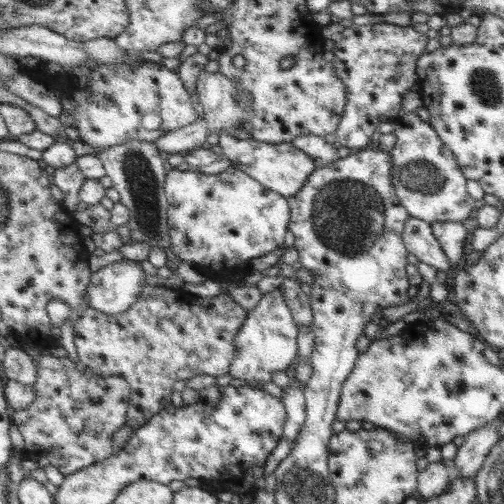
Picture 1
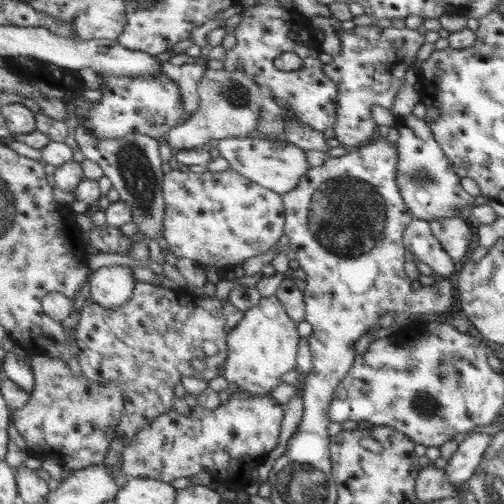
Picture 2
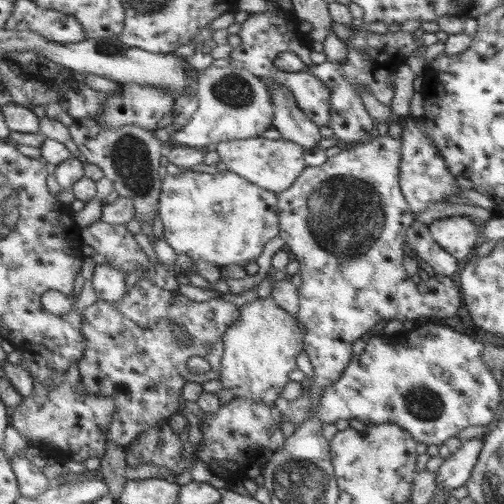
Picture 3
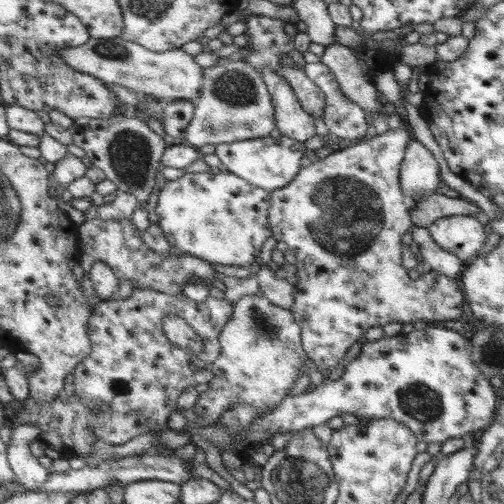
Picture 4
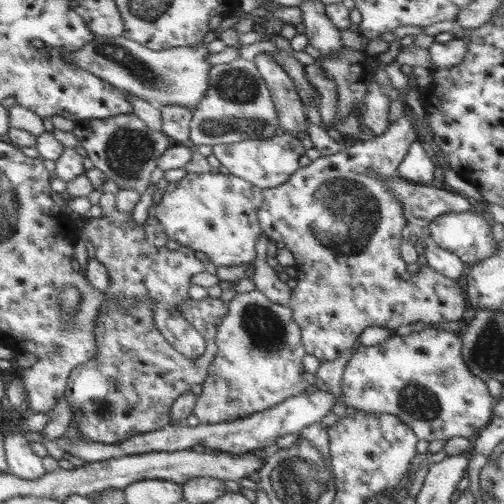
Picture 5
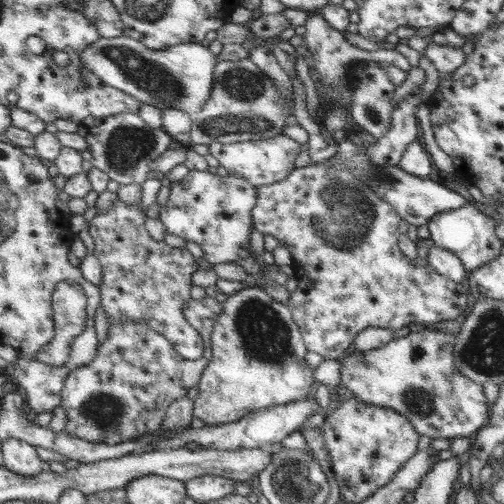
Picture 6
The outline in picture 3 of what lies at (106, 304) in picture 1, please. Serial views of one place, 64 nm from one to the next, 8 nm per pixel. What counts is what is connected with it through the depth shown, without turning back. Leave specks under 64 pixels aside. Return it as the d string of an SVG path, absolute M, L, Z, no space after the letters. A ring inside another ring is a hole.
M101 264L95 266L95 274L93 274L93 288L99 300L105 302L119 302L123 300L129 292L127 292L127 280L125 280L125 272L121 272L119 268L111 266L111 264Z

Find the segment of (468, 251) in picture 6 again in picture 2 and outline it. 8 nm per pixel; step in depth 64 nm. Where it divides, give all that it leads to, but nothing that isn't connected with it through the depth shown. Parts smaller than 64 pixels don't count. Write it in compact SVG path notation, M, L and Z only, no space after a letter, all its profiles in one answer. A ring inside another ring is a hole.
M439 218L431 222L435 236L441 242L441 250L451 258L453 264L457 264L457 260L463 260L463 254L467 252L469 240L471 240L471 230L467 228L467 224L459 218Z

